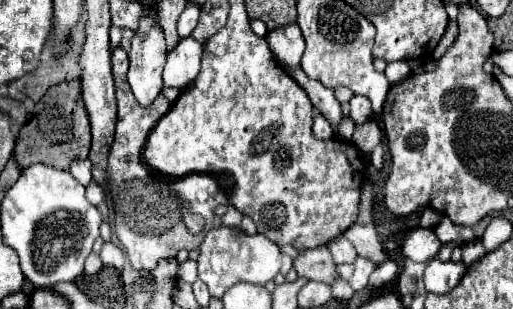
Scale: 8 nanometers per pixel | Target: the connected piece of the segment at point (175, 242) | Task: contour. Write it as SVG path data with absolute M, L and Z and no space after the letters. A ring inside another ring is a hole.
M114 48L112 52L112 74L114 74L114 84L116 84L118 124L116 124L114 144L108 156L106 186L110 190L114 212L116 212L114 230L126 248L132 268L152 270L162 258L176 256L176 252L182 248L186 250L198 248L204 234L210 228L218 228L218 226L238 228L242 214L228 202L228 198L220 192L218 183L210 174L188 174L184 178L170 180L144 164L142 148L148 140L150 130L170 110L170 102L164 96L160 96L150 108L138 106L138 102L132 98L132 92L126 80L128 56L122 48ZM222 204L224 204L224 216L218 214ZM188 214L200 214L204 218L206 226L200 234L192 234L184 226L184 218Z

